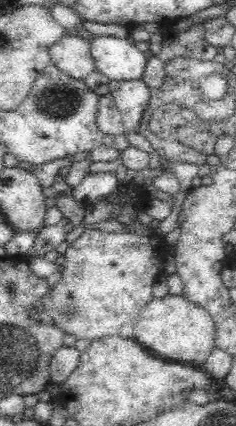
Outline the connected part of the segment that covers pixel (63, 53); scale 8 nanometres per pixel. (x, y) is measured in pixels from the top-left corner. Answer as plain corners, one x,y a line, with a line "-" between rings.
64,35
48,48
48,55
50,62
72,79
85,79
95,71
90,43
84,38

